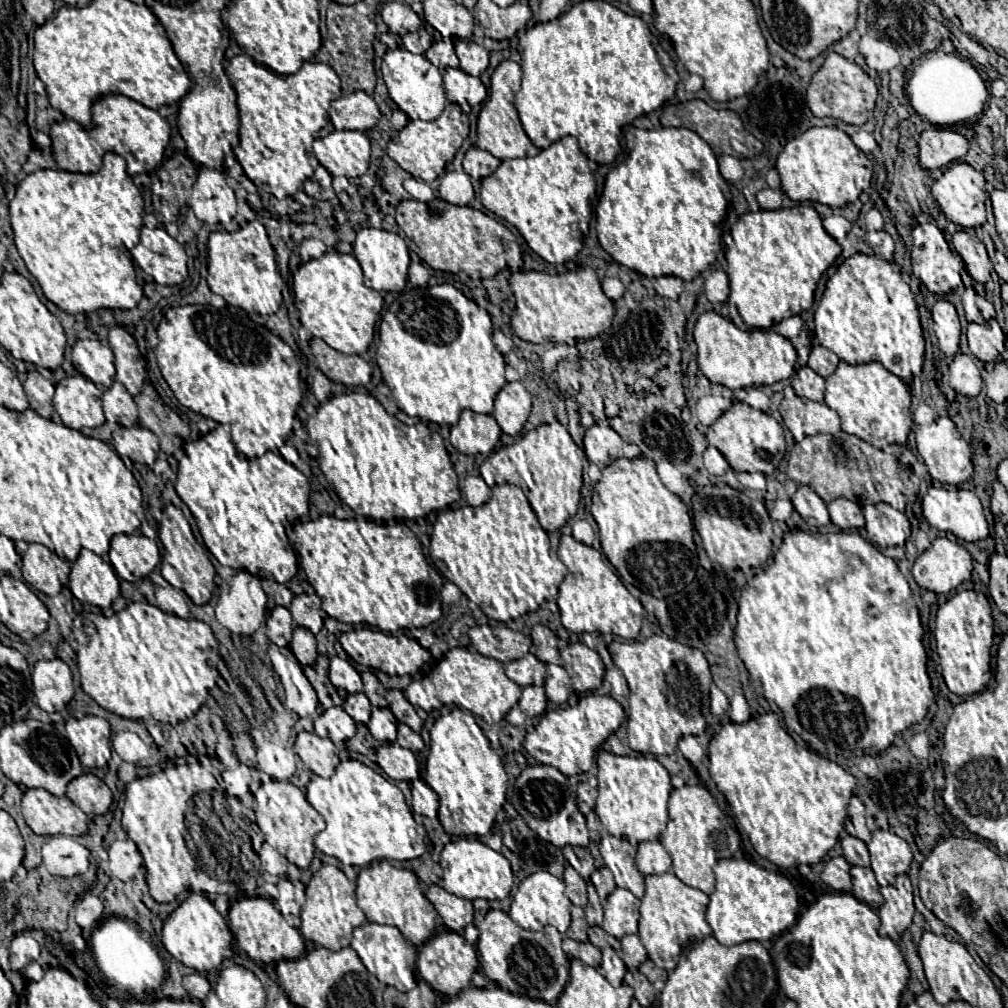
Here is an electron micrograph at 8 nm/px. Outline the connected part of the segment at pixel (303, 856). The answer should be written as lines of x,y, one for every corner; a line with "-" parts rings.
268,780
262,782
262,786
254,792
254,798
256,798
254,800
256,824
264,834
265,842
268,842
274,850
278,850
282,856
286,856
290,864
298,868
308,868
316,850
314,836
324,828
324,820
308,804
304,792
292,782

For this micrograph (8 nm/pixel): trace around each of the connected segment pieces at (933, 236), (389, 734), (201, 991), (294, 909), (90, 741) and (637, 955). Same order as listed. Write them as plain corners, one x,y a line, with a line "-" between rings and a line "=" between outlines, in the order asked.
920,224
914,228
912,238
914,238
914,246
912,246
912,272
914,272
914,276
920,278
922,284
934,294
955,293
961,298
964,292
963,286
960,286
963,283
960,278
962,260
952,254
944,234
934,224
=
374,708
368,724
370,734
380,742
396,742
396,718
390,708
=
190,974
190,976
184,976
182,980
182,986
184,990
190,994
190,998
196,998
196,1000
204,1000
210,992
210,984
204,976
200,974
=
281,879
277,888
279,897
275,901
275,906
283,916
288,918
288,922
298,928
298,916
301,914
302,906
306,901
305,885
298,882
298,888
288,879
=
98,716
66,722
66,734
82,766
102,768
110,760
110,724
=
632,934
632,936
624,936
620,942
622,942
622,960
624,960
624,964
628,966
630,972
636,972
638,966
644,960
648,960
640,938
636,934

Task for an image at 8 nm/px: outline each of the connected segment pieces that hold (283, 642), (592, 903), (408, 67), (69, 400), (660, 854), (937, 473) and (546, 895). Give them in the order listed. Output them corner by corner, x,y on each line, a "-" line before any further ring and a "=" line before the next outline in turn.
276,606
266,622
266,636
270,638
272,644
286,648
292,636
292,616
286,608
=
592,882
588,884
588,906
584,908
584,912
586,912
586,920
590,926
602,924
602,906
600,906
600,900
598,900
598,894
596,894
=
396,48
386,52
382,60
382,76
388,86
390,98
398,104
402,112
406,112
412,120
436,120
446,108
446,92
444,82
434,64
430,64
424,56
410,54
404,48
=
70,376
56,384
54,408
68,428
98,428
106,422
100,396
102,392
86,376
=
642,842
638,846
636,866
644,876
648,876
648,874
666,874
672,866
672,858
660,842
=
938,416
932,424
928,426
916,426
916,446
918,454
924,458
924,464
928,466
928,472
932,478
940,480
942,484
960,484
966,482
972,476
972,452
968,442
960,436
956,424
948,416
=
544,870
528,876
526,880
522,880
522,884
518,886
518,892
512,898
510,918
518,926
522,926
524,930
538,932
544,926
554,926
564,934
570,926
570,906
572,906
572,902
564,894
564,888
566,886
560,878
556,878
556,876
552,876
550,872
544,872

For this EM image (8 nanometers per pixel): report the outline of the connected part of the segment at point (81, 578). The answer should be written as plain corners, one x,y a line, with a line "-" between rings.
82,550
72,564
70,590
80,602
88,602
98,608
110,608
120,596
120,584
114,568
102,556

